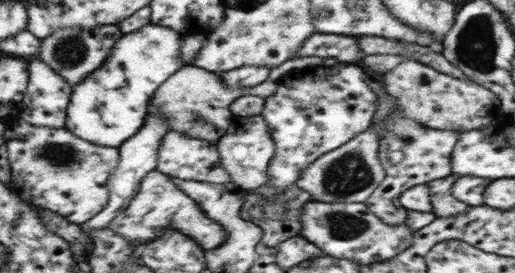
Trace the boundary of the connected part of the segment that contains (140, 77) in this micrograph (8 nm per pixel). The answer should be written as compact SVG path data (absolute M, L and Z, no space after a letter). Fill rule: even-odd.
M149 23L121 37L111 49L107 61L73 87L67 107L67 125L79 139L95 145L118 148L143 127L154 91L168 77L183 67L180 59L181 33Z

